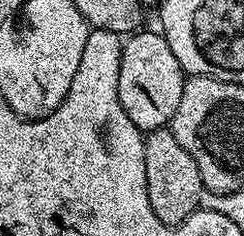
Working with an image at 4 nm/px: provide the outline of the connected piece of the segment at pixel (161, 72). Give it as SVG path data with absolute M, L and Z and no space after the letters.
M140 29L124 42L117 93L129 121L133 121L133 125L137 125L140 131L144 133L155 131L159 127L167 127L170 124L173 113L177 109L177 101L181 101L184 78L185 72L182 65L177 61L177 57L173 57L173 49L169 49L166 37L158 30Z

